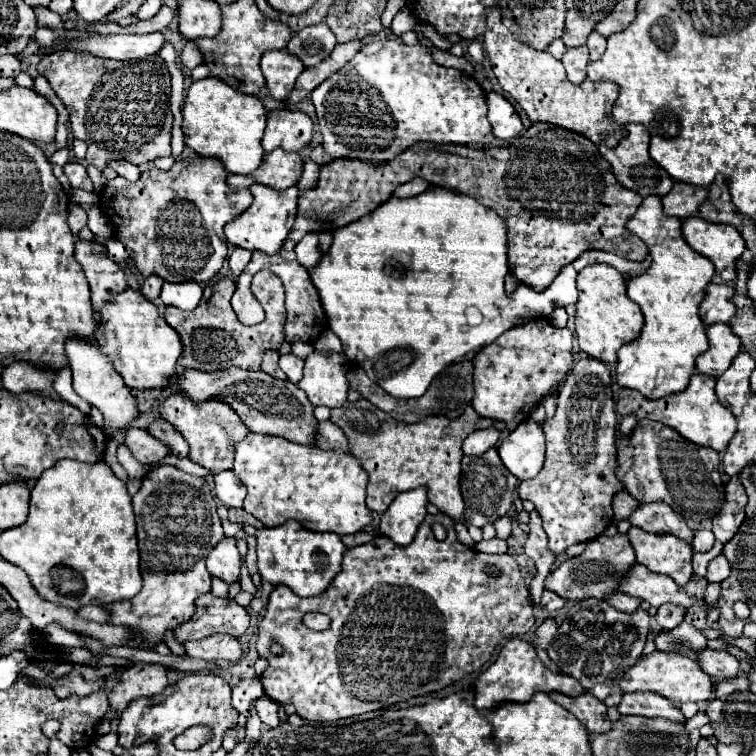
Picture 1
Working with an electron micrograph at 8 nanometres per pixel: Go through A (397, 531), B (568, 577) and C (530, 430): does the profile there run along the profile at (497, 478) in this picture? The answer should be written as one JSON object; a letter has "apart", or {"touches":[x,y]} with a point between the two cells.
{"A":"apart","B":"apart","C":{"touches":[506,466]}}

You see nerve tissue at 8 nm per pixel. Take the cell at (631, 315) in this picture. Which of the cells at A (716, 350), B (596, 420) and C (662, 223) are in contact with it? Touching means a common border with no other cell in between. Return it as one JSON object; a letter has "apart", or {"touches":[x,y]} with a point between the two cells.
{"A":"apart","B":{"touches":[600,360]},"C":{"touches":[643,320]}}

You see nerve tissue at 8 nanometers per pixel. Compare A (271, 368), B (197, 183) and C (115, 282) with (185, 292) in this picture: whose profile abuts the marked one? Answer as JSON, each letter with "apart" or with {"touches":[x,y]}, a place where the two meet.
{"A":"apart","B":{"touches":[183,281]},"C":"apart"}

